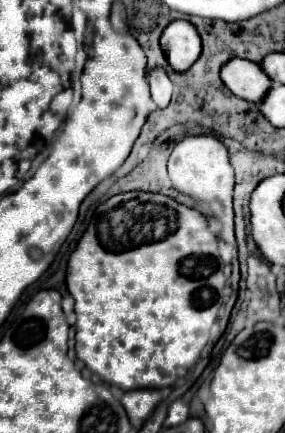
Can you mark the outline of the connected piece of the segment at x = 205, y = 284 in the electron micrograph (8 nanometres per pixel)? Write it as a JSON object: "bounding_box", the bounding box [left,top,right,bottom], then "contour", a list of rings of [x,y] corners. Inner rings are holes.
{"bounding_box":[66,192,226,392],"contour":[[[128,192],[128,194],[112,196],[108,202],[104,202],[100,206],[98,218],[88,226],[88,230],[84,232],[82,240],[78,242],[76,250],[70,254],[70,260],[68,260],[66,286],[68,286],[68,292],[76,300],[76,316],[78,316],[78,320],[76,320],[76,356],[78,356],[78,360],[82,360],[84,366],[92,374],[98,374],[102,378],[102,382],[116,384],[124,392],[138,390],[138,388],[166,388],[166,386],[174,386],[176,380],[186,376],[186,372],[194,366],[196,358],[200,356],[202,348],[208,342],[210,328],[216,322],[218,308],[220,308],[220,298],[218,298],[220,290],[218,288],[226,280],[222,270],[224,270],[224,264],[222,264],[220,254],[218,254],[218,240],[208,230],[208,222],[206,222],[206,218],[198,210],[186,208],[186,206],[178,204],[176,200],[172,200],[168,196],[150,194],[150,192]],[[158,218],[160,218],[160,242],[156,238]]]}

